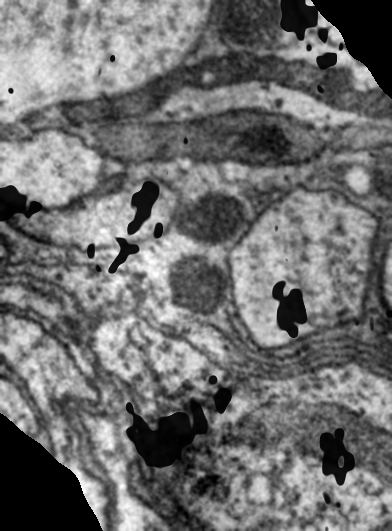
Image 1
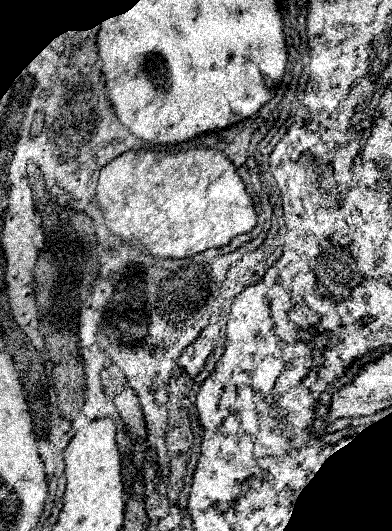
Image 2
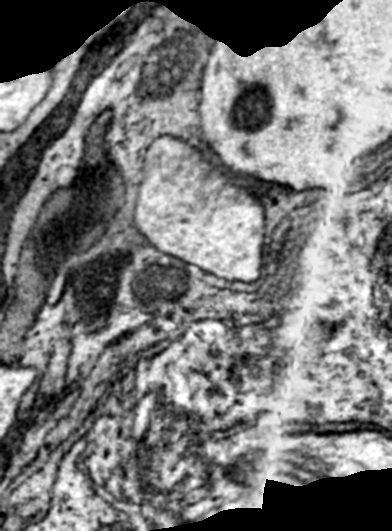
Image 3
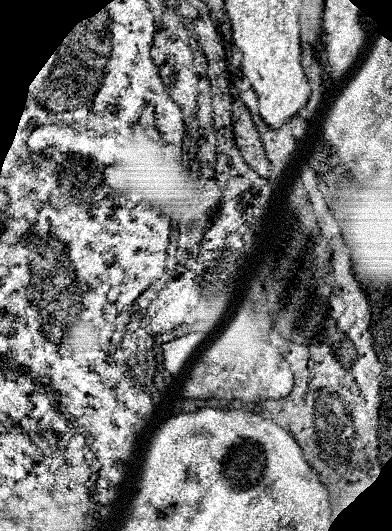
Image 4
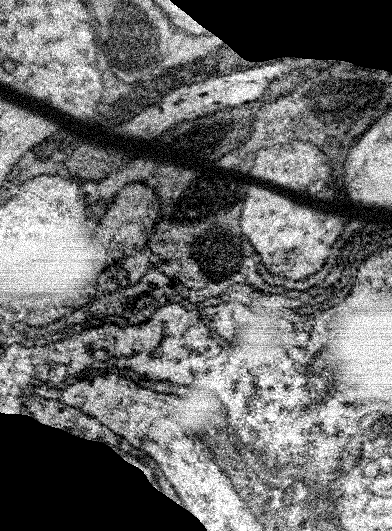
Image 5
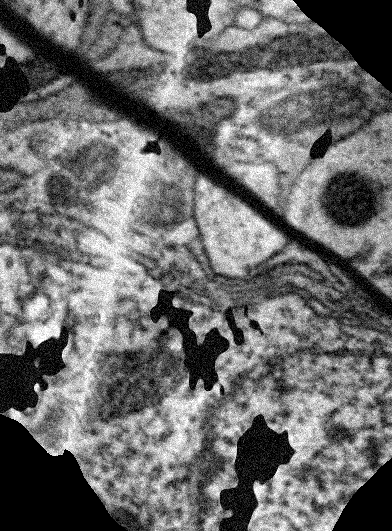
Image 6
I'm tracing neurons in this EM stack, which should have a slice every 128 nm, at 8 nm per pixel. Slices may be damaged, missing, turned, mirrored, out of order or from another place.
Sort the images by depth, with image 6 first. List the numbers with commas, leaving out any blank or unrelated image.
6, 4, 3, 2, 5, 1

